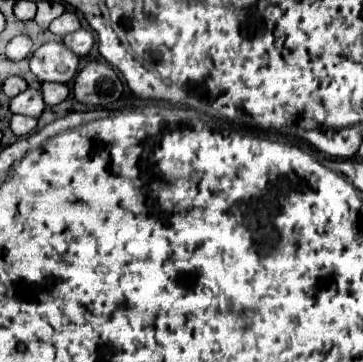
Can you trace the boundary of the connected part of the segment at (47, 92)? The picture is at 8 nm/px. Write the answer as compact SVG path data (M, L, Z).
M42 82L42 96L48 106L60 104L68 96L68 86L66 84L56 84L56 82Z

